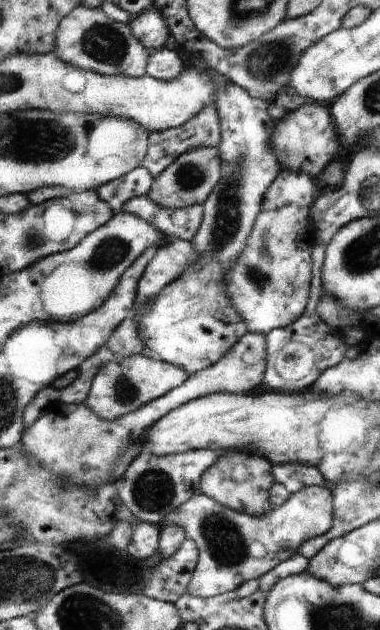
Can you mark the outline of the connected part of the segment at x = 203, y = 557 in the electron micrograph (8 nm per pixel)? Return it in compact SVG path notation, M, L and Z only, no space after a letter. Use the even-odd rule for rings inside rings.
M331 485L304 487L280 507L272 506L266 515L248 515L224 507L204 493L194 493L176 511L166 515L163 525L176 523L196 544L199 557L186 592L204 598L238 589L248 579L262 578L273 567L299 553L304 542L327 533L335 523Z

